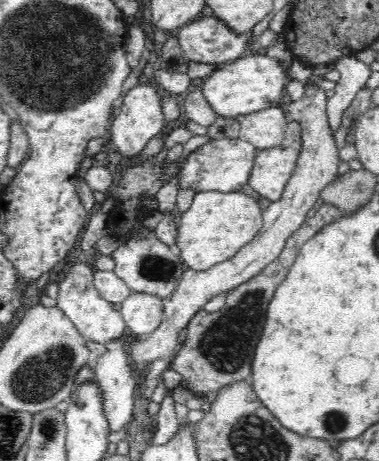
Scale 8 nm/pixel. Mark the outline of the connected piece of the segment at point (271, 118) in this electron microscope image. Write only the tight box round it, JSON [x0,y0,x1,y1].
[238,106,287,150]

